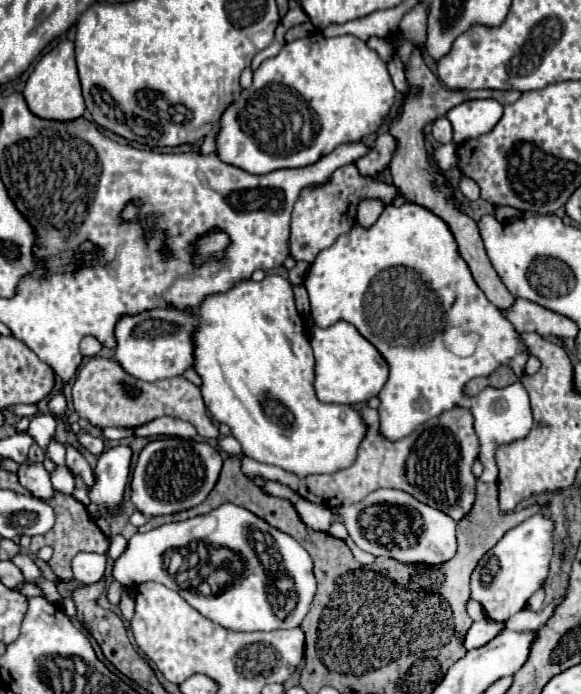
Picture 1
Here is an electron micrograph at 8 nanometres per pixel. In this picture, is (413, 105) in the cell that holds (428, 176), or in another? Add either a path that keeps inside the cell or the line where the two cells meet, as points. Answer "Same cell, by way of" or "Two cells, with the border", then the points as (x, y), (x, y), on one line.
Same cell, by way of (427, 176)

